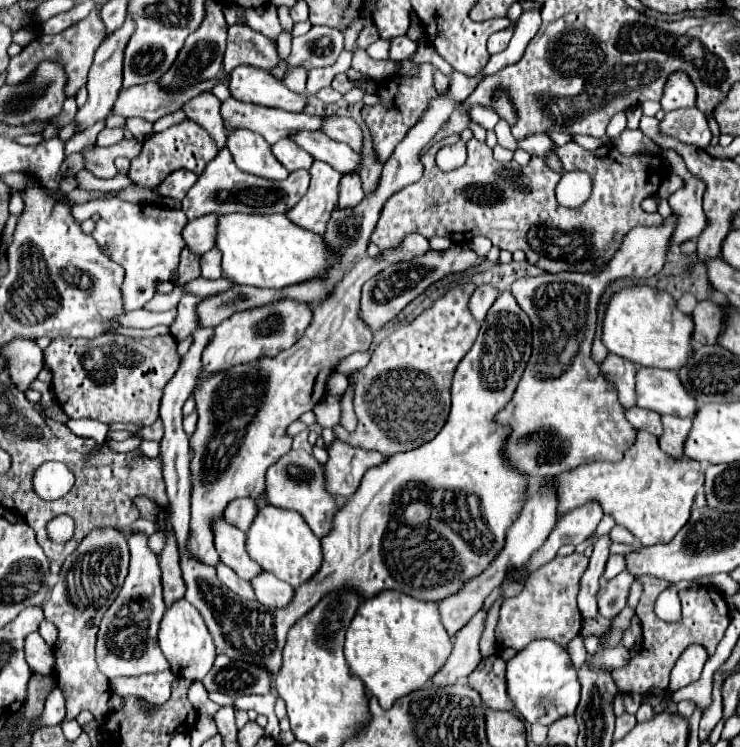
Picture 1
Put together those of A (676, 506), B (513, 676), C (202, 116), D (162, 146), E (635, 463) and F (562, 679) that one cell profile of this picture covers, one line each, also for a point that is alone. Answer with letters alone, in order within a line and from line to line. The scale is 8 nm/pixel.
A E
B F
C
D

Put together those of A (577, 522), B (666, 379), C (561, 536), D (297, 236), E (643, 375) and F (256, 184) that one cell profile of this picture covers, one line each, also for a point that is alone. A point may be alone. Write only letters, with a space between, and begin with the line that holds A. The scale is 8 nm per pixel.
A C
B E
D
F

